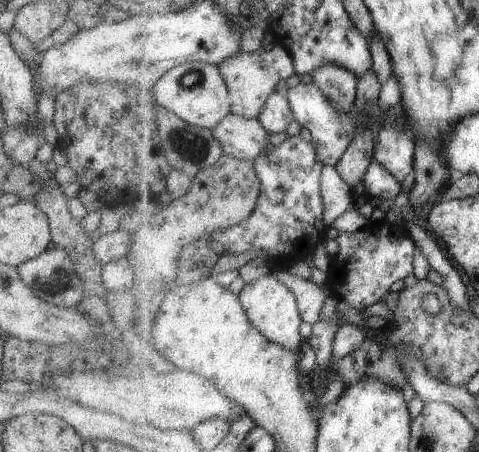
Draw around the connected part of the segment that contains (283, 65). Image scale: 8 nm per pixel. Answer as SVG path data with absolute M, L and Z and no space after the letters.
M276 42L268 52L240 50L236 55L225 59L219 68L231 92L232 113L247 118L258 118L268 98L276 91L276 83L295 74L295 63L290 52Z

